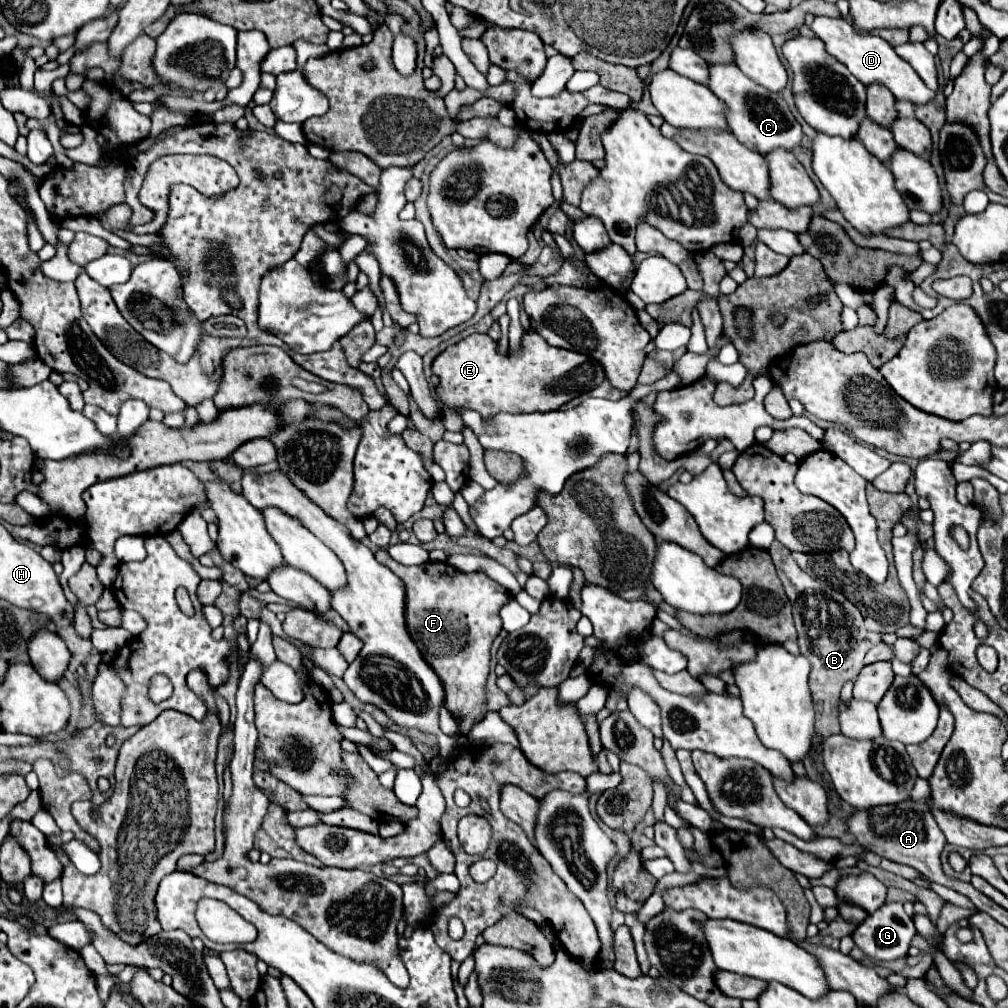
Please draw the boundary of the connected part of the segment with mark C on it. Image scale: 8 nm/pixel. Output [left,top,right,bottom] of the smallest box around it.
[707,64,801,154]

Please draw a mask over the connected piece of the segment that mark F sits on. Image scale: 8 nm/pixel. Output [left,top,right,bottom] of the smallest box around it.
[375,550,509,734]

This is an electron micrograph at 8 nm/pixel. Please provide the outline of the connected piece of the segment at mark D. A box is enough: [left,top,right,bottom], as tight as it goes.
[809,16,935,104]

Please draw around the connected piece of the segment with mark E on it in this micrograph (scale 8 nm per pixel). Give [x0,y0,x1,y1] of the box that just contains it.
[433,332,605,416]

